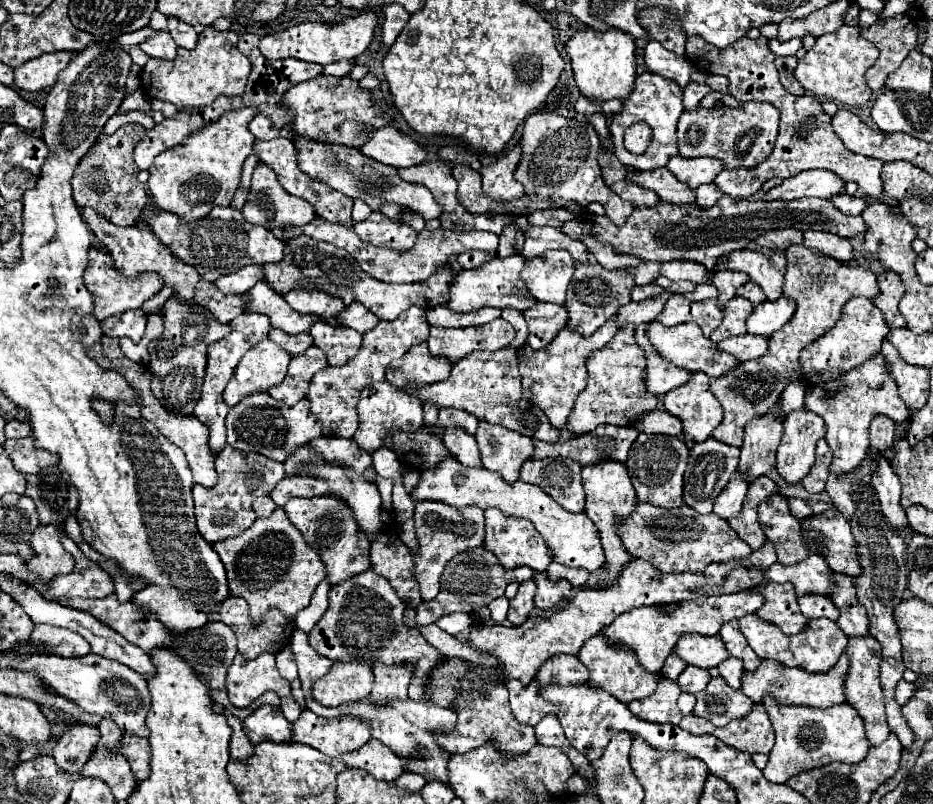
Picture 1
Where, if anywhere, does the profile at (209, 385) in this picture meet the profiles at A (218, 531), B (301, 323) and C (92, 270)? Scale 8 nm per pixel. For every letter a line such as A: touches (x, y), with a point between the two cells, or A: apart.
A: touches (221, 449)
B: touches (263, 314)
C: apart

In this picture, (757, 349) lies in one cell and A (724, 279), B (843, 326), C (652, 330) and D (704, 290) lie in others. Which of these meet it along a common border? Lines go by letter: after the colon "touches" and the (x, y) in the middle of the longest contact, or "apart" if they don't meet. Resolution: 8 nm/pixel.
A: apart
B: apart
C: touches (727, 352)
D: apart

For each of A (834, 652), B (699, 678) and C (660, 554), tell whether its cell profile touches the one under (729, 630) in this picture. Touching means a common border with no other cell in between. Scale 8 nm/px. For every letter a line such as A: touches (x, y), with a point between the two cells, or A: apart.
A: touches (747, 641)
B: apart
C: apart

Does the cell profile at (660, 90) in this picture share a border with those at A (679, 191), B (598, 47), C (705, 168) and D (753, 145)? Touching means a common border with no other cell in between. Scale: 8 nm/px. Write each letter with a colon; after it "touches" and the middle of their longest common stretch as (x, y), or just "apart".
A: touches (649, 170)
B: touches (633, 88)
C: touches (669, 157)
D: touches (676, 132)

